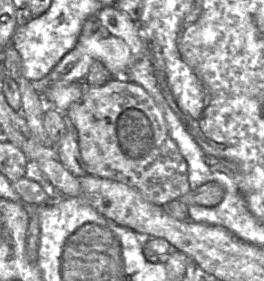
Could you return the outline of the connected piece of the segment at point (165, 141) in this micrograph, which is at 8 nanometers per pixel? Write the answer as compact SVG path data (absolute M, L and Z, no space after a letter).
M114 77L111 78L106 84L99 87L86 86L85 83L85 89L82 97L78 101L71 104L66 113L62 114L65 115L76 130L81 157L85 163L88 174L123 182L138 190L146 201L160 206L163 206L172 200L178 199L180 196L183 196L190 191L188 164L181 154L176 142L169 134L168 125L161 109L142 86L134 82L129 82L123 78Z

